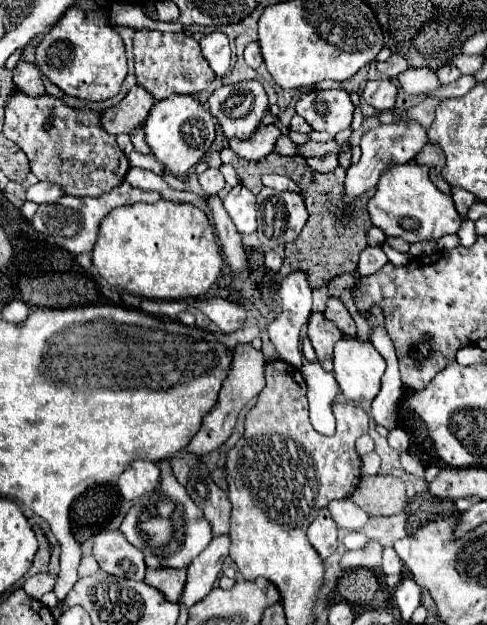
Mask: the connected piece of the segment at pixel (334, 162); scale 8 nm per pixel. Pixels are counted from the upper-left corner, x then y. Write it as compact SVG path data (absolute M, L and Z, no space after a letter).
M326 155L320 159L314 157L314 159L308 159L308 165L318 173L332 173L338 167L338 157L336 155Z

